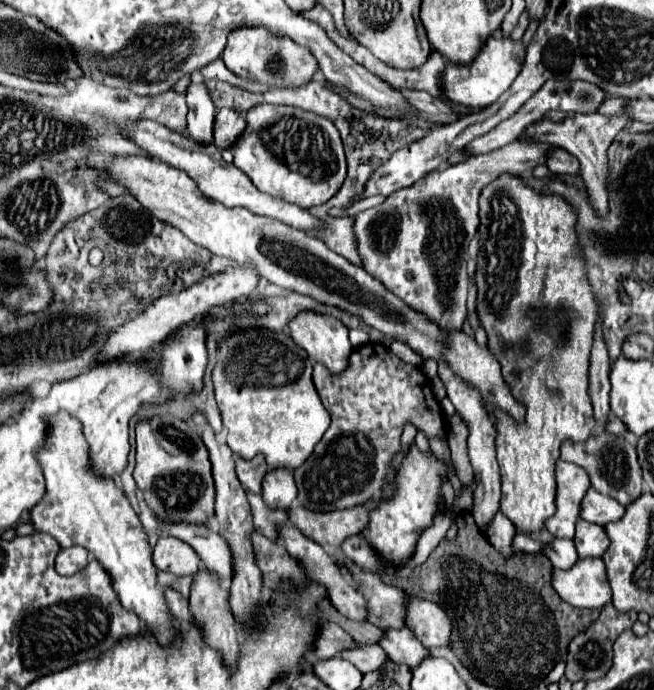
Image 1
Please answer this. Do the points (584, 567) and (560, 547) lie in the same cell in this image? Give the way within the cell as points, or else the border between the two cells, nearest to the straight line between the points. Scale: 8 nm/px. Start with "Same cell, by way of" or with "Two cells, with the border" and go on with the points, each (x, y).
Two cells, with the border (554, 568), (563, 570), (569, 569), (571, 566), (573, 566), (575, 562), (577, 562), (578, 558)

